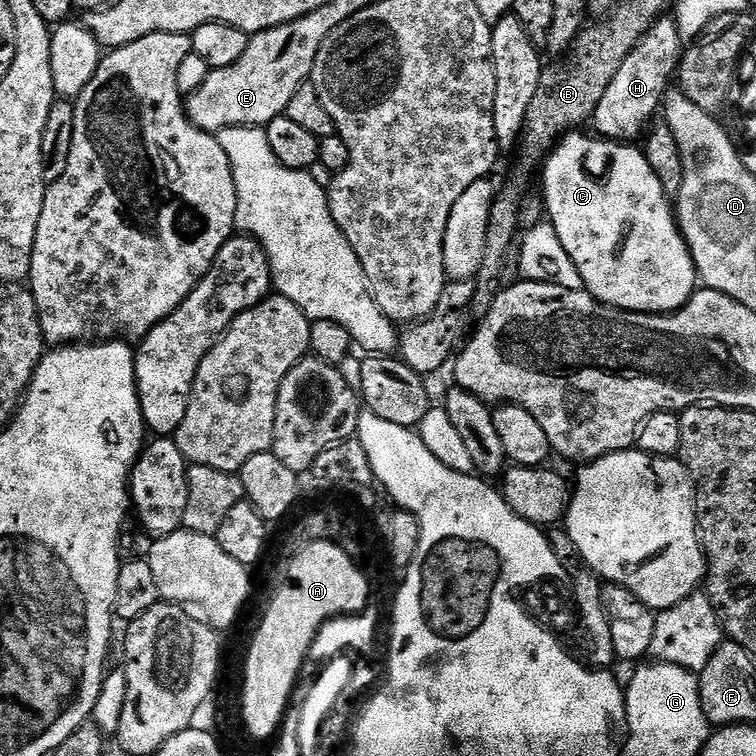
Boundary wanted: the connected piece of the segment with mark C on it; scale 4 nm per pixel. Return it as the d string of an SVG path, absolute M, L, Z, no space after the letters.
M580 130L569 132L553 147L542 165L542 204L547 215L548 212L552 215L550 223L562 246L566 246L566 254L578 266L585 289L603 304L627 312L677 312L697 291L698 277L692 252L680 232L670 198L662 190L662 182L658 182L658 174L650 170L650 162L639 147L584 134Z

